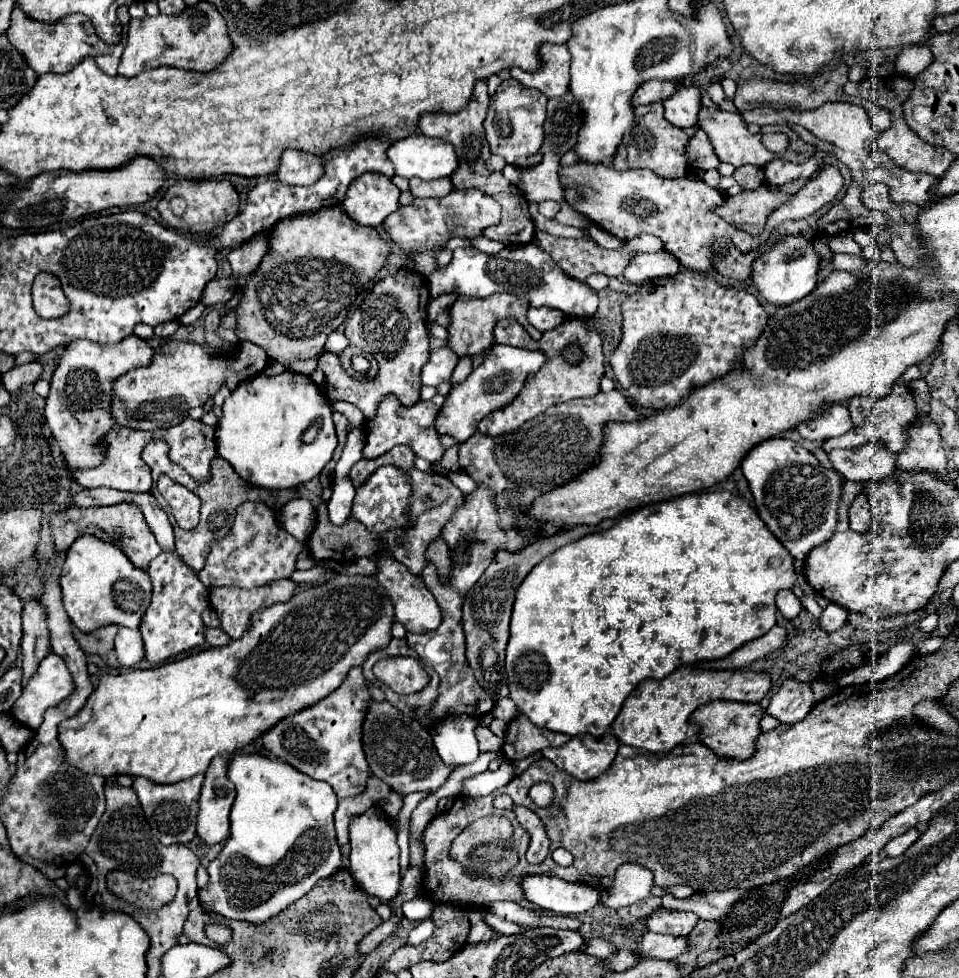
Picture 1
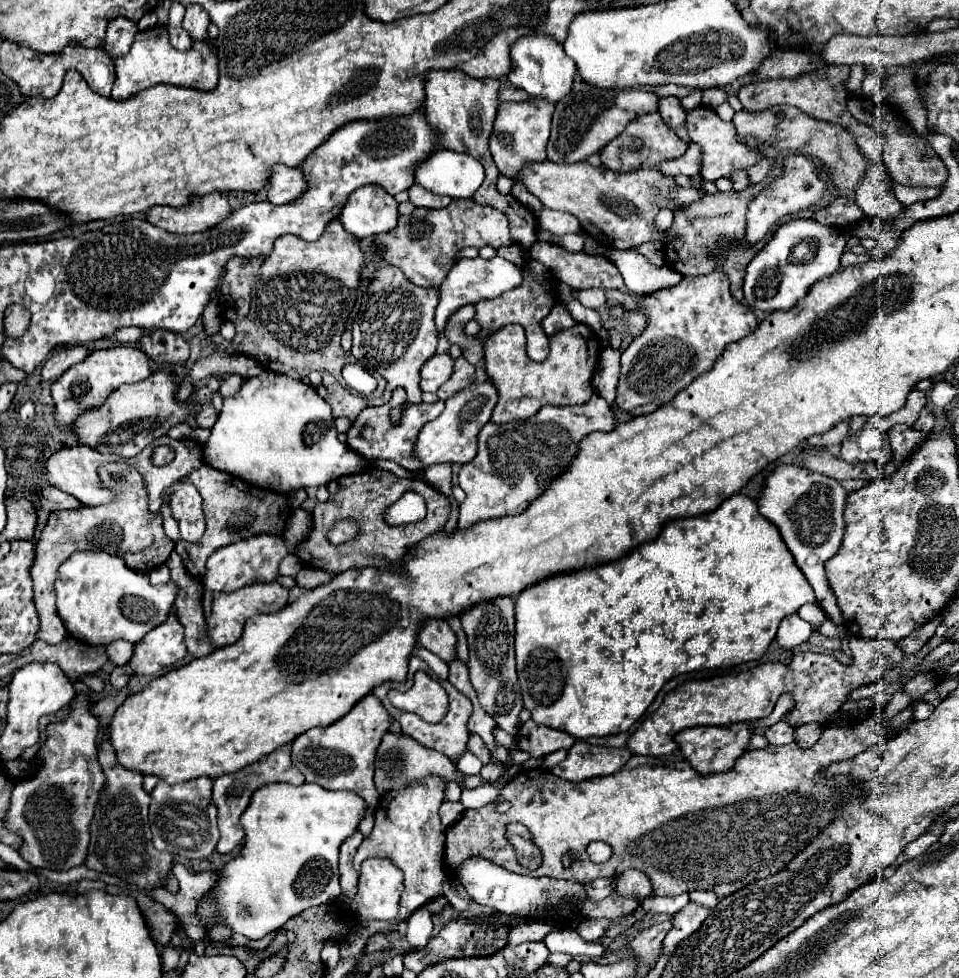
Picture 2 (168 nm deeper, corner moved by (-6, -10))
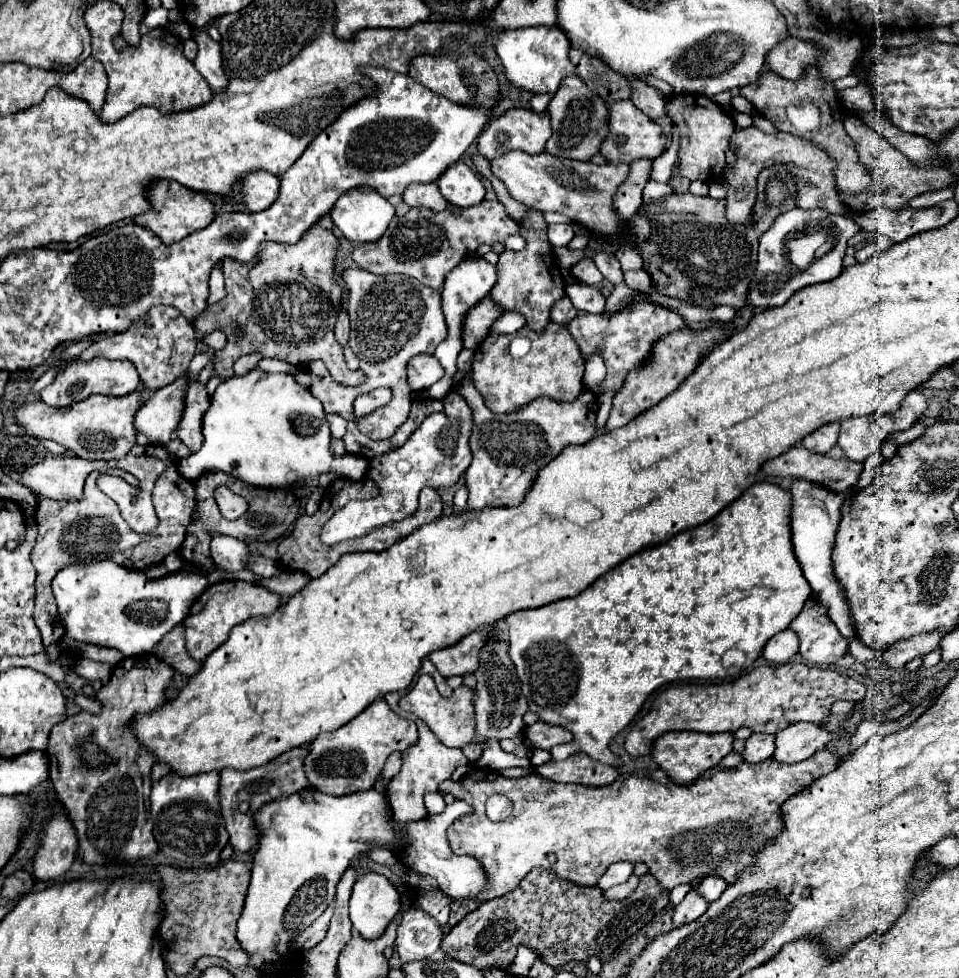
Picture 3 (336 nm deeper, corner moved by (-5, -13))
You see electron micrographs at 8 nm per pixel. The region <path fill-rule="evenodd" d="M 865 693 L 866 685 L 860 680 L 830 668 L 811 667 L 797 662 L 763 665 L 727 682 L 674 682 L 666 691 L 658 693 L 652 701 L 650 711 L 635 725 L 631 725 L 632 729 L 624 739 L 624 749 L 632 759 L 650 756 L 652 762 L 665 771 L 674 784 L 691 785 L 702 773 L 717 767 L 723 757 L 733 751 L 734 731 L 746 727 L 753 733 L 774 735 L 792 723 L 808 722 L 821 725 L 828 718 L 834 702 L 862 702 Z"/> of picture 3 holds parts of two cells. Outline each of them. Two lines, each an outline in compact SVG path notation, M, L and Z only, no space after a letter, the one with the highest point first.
M787 662L780 665L767 664L744 672L727 682L689 683L674 682L666 691L658 693L652 701L650 711L635 725L631 725L624 739L624 749L630 758L649 756L654 740L669 731L695 731L698 733L716 734L734 732L742 727L753 733L776 734L788 725L798 722L821 725L830 714L832 704L840 700L862 702L866 693L866 685L860 680L847 677L830 668L808 666L804 663Z
M669 731L654 740L649 756L674 784L691 785L702 773L717 767L723 757L733 751L733 741L733 732L707 734L695 731Z

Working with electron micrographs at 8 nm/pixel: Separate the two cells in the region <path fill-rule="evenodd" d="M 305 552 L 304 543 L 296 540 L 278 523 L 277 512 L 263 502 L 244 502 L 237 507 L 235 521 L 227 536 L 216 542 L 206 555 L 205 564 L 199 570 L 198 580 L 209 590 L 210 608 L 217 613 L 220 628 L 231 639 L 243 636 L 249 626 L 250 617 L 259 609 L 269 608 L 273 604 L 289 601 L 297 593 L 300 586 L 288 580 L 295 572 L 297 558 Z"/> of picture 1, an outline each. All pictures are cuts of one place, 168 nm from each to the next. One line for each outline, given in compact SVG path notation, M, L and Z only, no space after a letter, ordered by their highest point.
M259 501L244 502L237 507L229 533L211 547L197 576L208 590L217 587L257 588L274 580L288 579L295 572L296 560L303 552L304 543L281 527L274 509Z
M287 578L274 580L273 583L264 584L257 588L244 589L237 587L217 587L209 590L210 608L217 613L217 618L221 624L220 628L231 639L238 639L243 636L249 626L250 617L253 612L259 609L269 608L273 604L289 601L290 598L297 593L300 586Z

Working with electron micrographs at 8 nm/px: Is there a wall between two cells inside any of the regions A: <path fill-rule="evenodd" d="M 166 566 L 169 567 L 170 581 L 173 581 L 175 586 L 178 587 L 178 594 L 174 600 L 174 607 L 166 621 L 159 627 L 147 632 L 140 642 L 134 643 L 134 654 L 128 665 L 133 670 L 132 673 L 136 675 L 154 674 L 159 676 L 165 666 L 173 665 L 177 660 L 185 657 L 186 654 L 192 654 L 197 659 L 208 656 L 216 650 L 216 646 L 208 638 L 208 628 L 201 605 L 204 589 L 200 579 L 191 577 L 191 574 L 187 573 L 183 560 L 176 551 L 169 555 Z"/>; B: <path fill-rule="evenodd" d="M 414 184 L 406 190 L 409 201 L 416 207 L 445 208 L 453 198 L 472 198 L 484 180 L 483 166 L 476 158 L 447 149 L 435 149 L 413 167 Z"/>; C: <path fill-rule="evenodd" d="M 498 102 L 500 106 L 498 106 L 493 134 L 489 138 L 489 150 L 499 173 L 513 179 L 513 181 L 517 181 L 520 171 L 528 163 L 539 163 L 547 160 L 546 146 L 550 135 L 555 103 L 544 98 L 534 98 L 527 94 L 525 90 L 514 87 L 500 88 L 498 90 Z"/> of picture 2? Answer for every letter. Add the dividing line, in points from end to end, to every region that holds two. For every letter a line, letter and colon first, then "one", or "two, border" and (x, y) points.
A: two, border (173, 607), (178, 621), (183, 628), (184, 644), (188, 653)
B: two, border (414, 183), (422, 185), (433, 193), (448, 195), (451, 198)
C: two, border (532, 97), (519, 101), (504, 100), (500, 103)

